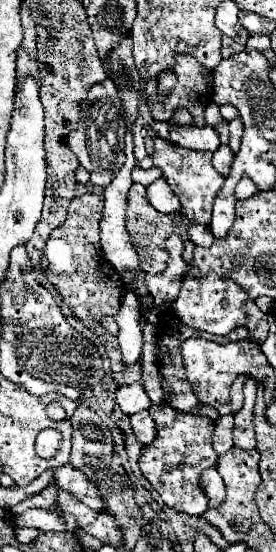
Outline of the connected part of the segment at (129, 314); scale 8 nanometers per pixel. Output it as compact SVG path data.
M125 292L121 300L121 308L115 316L115 322L119 326L119 348L123 354L123 366L131 366L137 362L141 344L143 344L143 334L139 322L143 320L139 312L139 300L133 292Z

